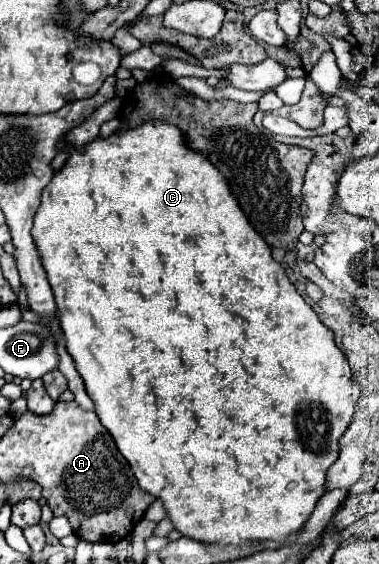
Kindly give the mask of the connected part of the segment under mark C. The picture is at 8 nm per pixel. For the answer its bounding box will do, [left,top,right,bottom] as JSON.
[32,120,358,546]

